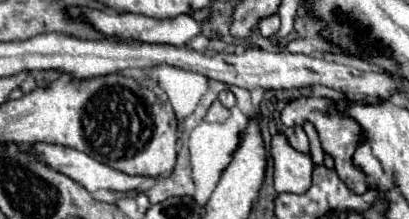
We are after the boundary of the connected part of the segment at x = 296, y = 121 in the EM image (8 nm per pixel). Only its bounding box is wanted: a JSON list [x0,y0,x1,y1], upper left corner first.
[280,97,368,195]

